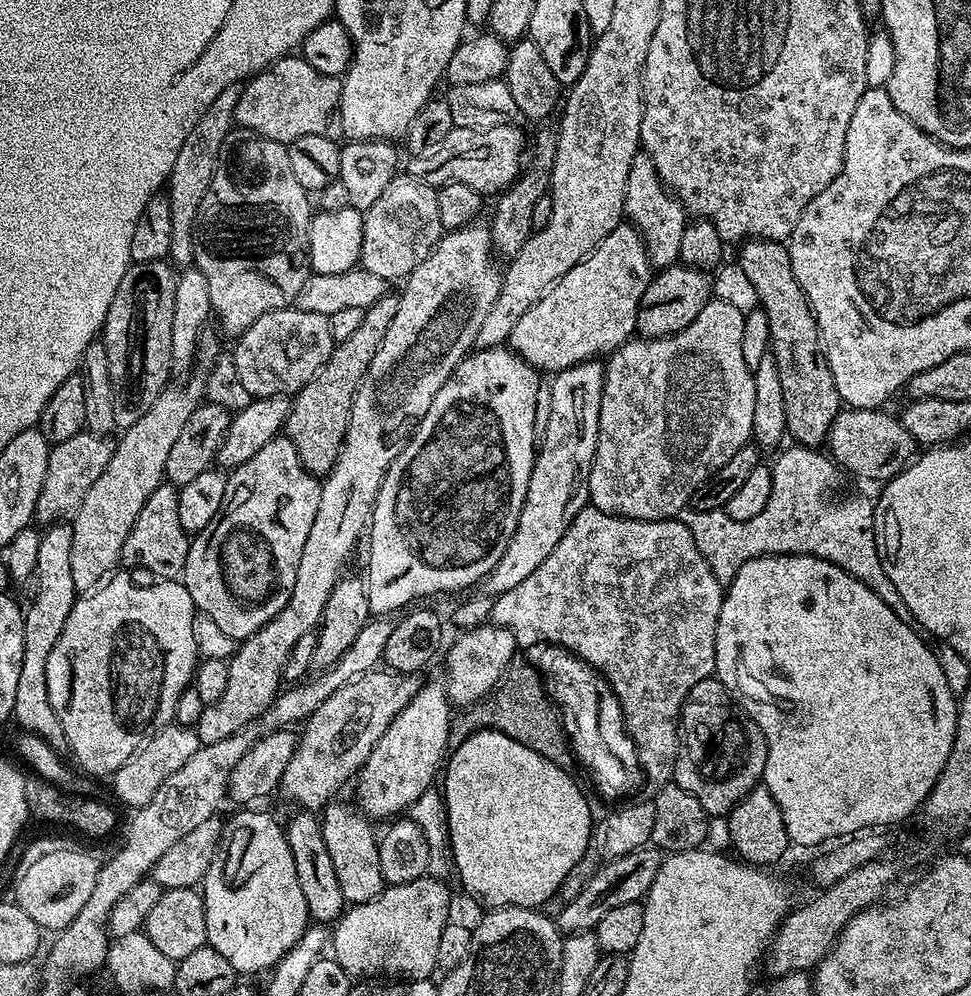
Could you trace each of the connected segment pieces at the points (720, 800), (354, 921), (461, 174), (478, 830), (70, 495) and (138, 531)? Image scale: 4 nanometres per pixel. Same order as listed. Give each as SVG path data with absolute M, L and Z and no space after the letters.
M715 678L698 682L690 694L686 694L684 705L680 708L680 724L678 730L678 746L676 747L676 775L674 782L686 794L694 794L698 802L708 812L709 817L727 817L732 807L750 790L754 790L764 779L766 766L766 738L762 730L752 721L739 704L732 699L732 694L724 689L724 684Z
M429 876L414 882L389 885L377 899L349 907L335 923L330 940L333 959L339 962L353 978L397 978L400 980L425 980L437 969L438 945L442 930L448 923L449 902L452 897L445 881Z
M507 122L493 128L453 127L433 152L409 159L407 175L435 188L450 182L462 182L462 186L470 186L481 194L499 194L516 181L526 156L524 132L514 124Z
M491 730L475 732L470 738L466 738L466 742L462 742L462 746L451 749L450 755L446 760L446 767L442 772L442 780L444 776L442 795L444 806L448 809L448 829L452 839L454 862L456 863L454 872L457 877L460 875L460 884L464 887L461 889L484 905L485 909L511 907L539 909L544 906L540 904L546 903L563 886L564 879L579 866L580 859L587 852L590 852L594 821L588 805L589 797L587 795L584 796L583 790L572 781L572 774L571 771L554 766L554 762L542 758L542 754L530 750L530 746L522 746L522 742L514 742L514 738L506 738L506 734L501 732Z
M87 430L74 434L74 438L66 438L66 442L51 445L46 462L46 480L42 482L42 492L38 494L35 519L41 520L41 525L51 526L75 516L78 506L82 506L82 498L86 498L86 490L90 490L90 486L98 482L98 474L106 470L106 462L110 462L113 447L113 441L109 437L96 436Z
M165 482L146 498L146 506L142 506L142 514L138 514L138 522L134 522L120 558L125 569L141 568L144 572L153 572L153 577L161 580L174 580L183 577L189 543L189 533L182 530L178 519L178 491Z

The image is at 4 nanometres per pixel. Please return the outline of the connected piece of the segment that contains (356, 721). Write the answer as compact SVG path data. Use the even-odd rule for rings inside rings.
M373 670L362 674L356 680L349 681L348 684L338 688L314 714L309 716L303 725L304 733L299 733L294 758L290 758L289 764L286 765L286 774L282 774L279 795L284 795L290 803L296 804L300 810L320 810L325 806L333 803L340 792L340 787L351 781L359 773L360 767L370 758L370 750L378 746L378 738L386 734L386 726L394 722L396 717L403 708L414 698L414 694L420 689L422 680L416 674L393 674L391 671Z

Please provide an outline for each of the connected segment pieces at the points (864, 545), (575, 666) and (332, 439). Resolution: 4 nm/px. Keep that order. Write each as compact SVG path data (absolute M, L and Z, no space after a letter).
M785 447L779 453L781 456L771 461L770 502L766 502L762 514L746 522L738 522L730 518L723 508L696 508L683 513L686 530L694 534L694 546L698 546L702 558L706 558L714 578L722 582L730 581L738 570L742 570L742 566L746 566L746 562L763 556L822 558L870 586L870 590L874 590L874 594L878 594L878 598L882 598L882 602L886 602L886 606L890 606L890 610L894 610L902 622L912 624L912 615L906 602L902 602L902 594L894 590L894 582L886 578L886 570L882 570L882 562L878 558L873 497L837 497L836 487L840 484L841 476L837 465L815 447L791 447Z
M531 641L525 648L524 658L535 666L544 682L545 691L553 701L560 696L566 699L562 704L562 719L565 732L569 735L575 757L590 770L590 778L601 799L608 802L620 797L626 790L628 774L623 762L610 751L602 740L600 732L600 698L607 693L607 681L595 668L583 659L573 655L567 648L548 641Z
M389 294L364 309L362 326L358 326L358 330L354 330L350 338L333 347L328 361L292 400L292 409L284 424L284 432L288 440L294 442L294 450L298 450L300 465L311 476L323 478L336 465L350 422L352 399L370 366L370 358L374 358L382 338L386 338L386 330L390 330L390 322L394 322L394 314L398 314L399 301L399 295Z

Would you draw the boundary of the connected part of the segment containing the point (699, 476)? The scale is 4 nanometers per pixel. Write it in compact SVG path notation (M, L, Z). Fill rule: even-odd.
M713 298L690 326L674 335L632 338L607 357L598 446L590 466L591 507L631 520L679 517L700 487L752 440L754 378L742 358L744 317L738 306Z

